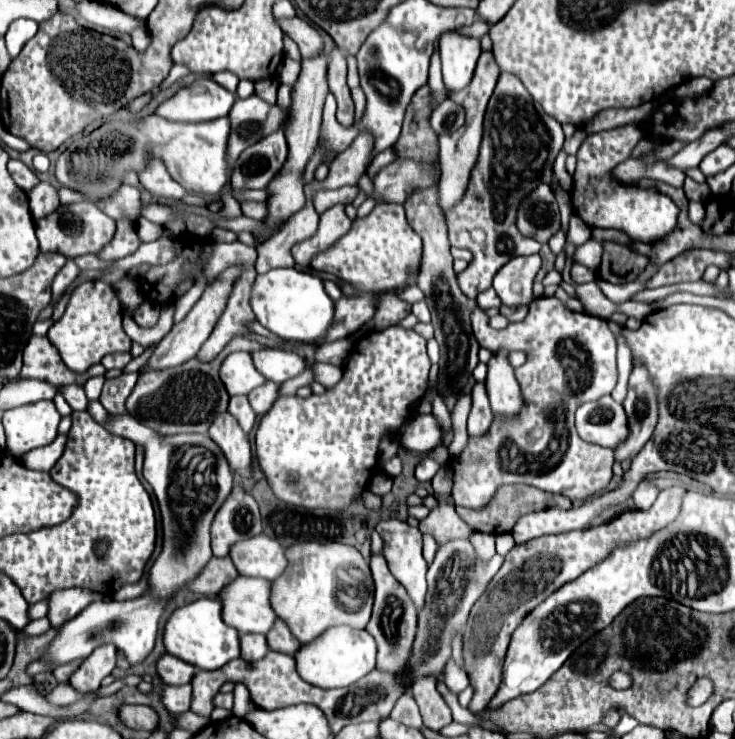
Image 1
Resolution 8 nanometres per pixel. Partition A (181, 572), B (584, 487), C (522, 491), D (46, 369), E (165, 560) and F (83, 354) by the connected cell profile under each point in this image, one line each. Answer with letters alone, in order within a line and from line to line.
A E
B
C
D
F

